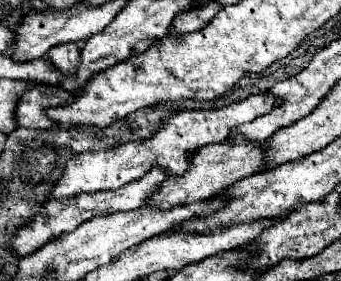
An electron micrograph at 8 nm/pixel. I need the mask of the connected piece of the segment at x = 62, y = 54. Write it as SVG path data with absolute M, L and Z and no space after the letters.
M74 42L58 44L48 50L48 58L54 62L54 66L62 66L62 70L74 70L74 62L78 62L78 50L80 46Z

